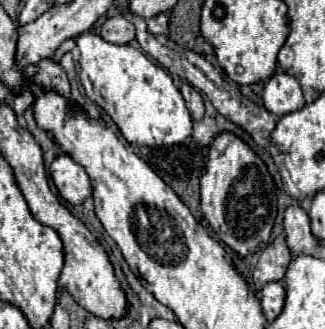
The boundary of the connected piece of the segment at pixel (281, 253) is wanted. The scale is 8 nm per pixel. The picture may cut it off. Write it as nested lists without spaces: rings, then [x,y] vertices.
[[[277,236],[267,250],[261,252],[259,262],[253,270],[253,282],[257,288],[261,288],[267,282],[273,280],[283,280],[285,278],[285,270],[287,270],[287,262],[291,260],[291,250],[287,248],[287,242],[283,236]]]

